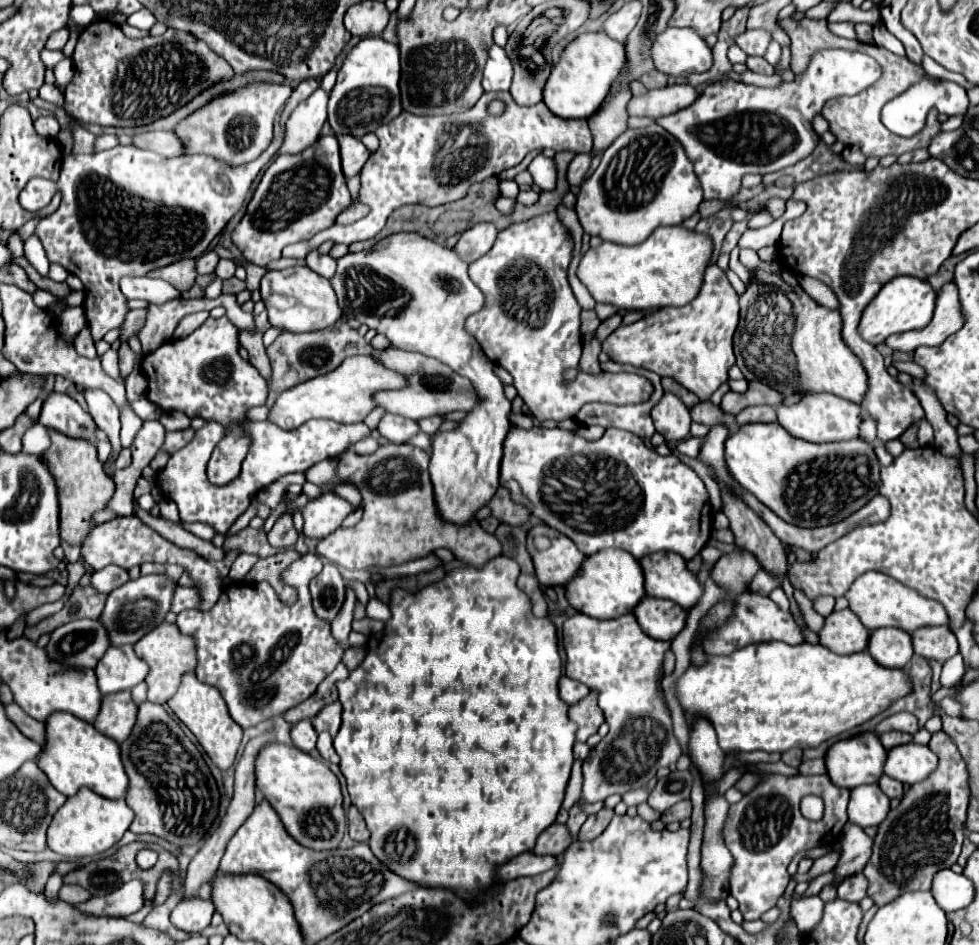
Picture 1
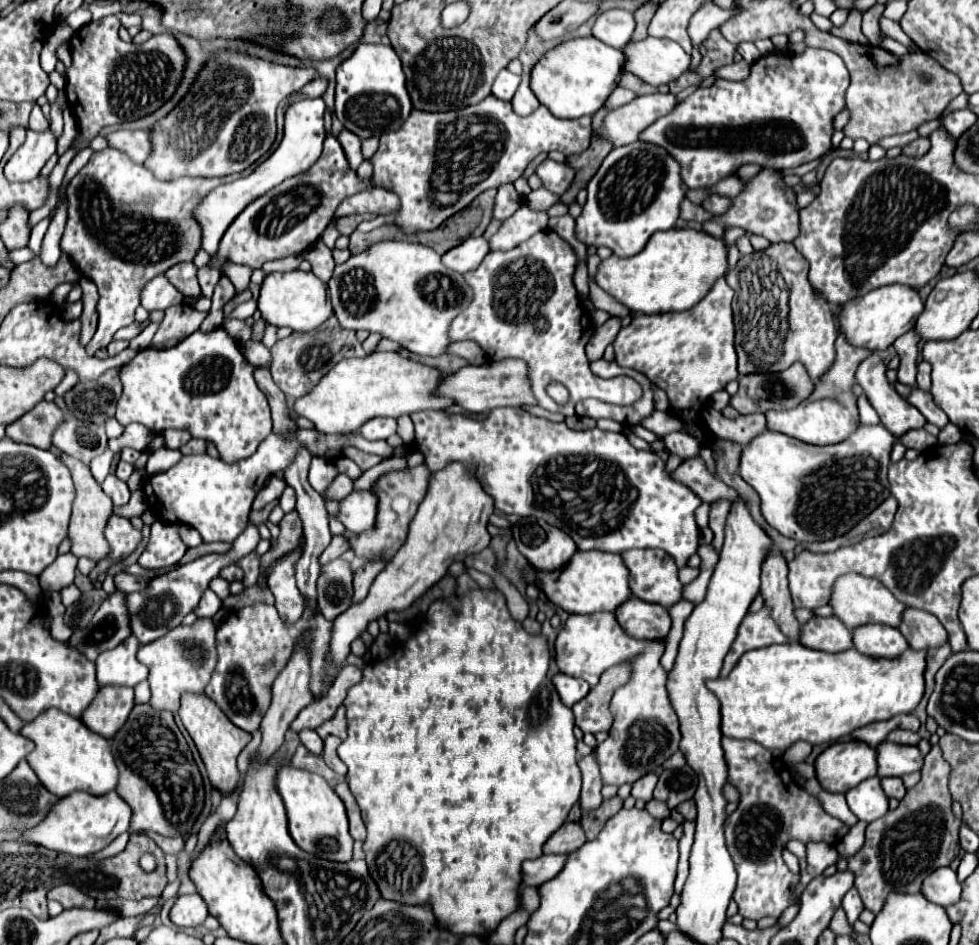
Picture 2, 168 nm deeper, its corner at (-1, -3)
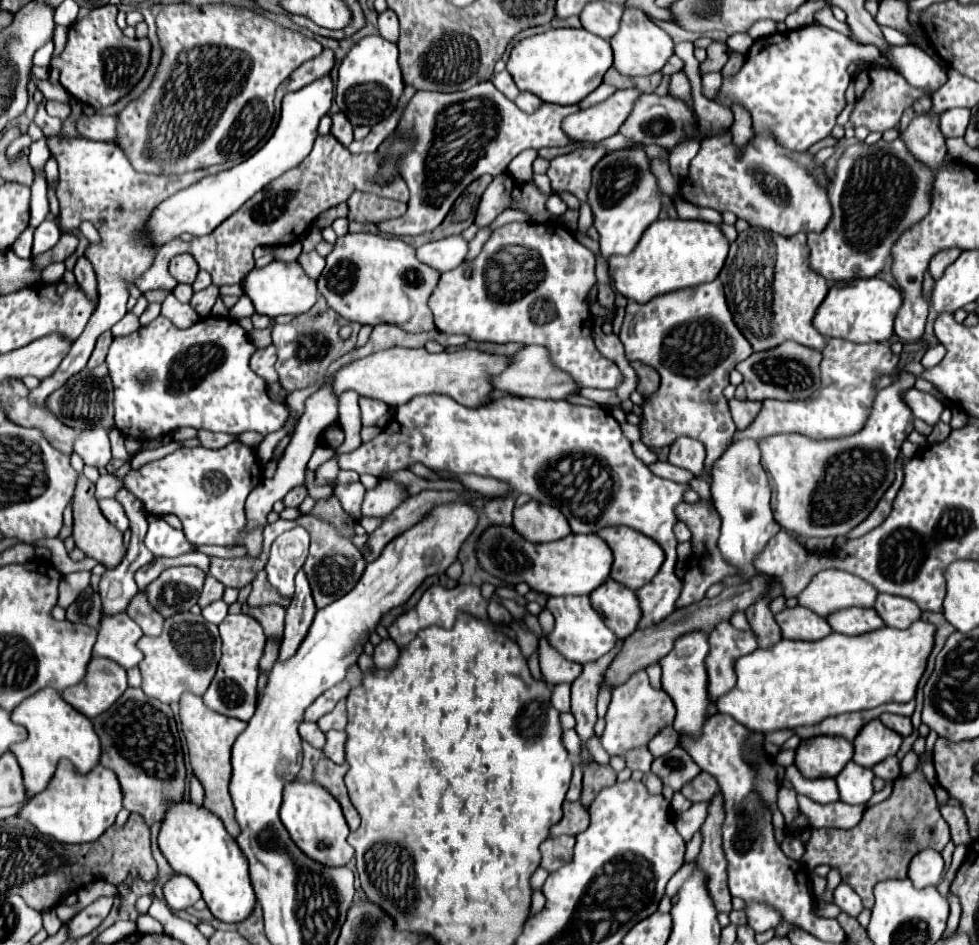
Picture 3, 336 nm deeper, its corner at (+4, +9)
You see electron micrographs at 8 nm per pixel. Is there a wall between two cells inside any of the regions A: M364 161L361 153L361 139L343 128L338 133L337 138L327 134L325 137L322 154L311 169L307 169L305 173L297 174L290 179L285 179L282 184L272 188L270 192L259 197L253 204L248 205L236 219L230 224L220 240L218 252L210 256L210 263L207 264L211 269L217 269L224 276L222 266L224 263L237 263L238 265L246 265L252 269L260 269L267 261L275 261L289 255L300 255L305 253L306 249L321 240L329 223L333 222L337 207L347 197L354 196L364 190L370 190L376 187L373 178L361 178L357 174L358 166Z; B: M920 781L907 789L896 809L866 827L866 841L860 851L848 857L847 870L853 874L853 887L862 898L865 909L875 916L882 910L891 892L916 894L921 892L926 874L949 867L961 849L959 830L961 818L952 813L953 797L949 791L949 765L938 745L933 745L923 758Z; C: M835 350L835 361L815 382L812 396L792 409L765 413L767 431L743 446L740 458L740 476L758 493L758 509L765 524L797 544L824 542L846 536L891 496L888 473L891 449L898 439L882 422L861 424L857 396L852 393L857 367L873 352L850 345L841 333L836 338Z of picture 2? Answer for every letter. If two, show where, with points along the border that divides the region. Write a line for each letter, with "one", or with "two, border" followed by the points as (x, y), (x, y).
A: two, border (337, 138), (347, 162), (356, 170)
B: one
C: two, border (861, 424), (840, 442), (826, 445), (809, 444), (782, 432), (767, 430)

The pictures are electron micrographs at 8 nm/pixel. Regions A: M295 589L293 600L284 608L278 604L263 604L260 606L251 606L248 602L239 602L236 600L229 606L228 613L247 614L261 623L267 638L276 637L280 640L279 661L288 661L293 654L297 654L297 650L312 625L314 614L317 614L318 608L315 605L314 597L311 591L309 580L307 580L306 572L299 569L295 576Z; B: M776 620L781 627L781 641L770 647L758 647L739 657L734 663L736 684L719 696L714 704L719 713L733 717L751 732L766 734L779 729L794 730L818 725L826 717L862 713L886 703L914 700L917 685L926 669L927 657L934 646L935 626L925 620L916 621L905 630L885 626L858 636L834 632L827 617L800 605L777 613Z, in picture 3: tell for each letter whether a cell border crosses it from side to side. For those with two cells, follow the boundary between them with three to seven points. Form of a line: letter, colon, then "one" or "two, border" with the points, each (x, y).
A: two, border (286, 608), (283, 617), (281, 640)
B: two, border (834, 632), (815, 640), (782, 638)

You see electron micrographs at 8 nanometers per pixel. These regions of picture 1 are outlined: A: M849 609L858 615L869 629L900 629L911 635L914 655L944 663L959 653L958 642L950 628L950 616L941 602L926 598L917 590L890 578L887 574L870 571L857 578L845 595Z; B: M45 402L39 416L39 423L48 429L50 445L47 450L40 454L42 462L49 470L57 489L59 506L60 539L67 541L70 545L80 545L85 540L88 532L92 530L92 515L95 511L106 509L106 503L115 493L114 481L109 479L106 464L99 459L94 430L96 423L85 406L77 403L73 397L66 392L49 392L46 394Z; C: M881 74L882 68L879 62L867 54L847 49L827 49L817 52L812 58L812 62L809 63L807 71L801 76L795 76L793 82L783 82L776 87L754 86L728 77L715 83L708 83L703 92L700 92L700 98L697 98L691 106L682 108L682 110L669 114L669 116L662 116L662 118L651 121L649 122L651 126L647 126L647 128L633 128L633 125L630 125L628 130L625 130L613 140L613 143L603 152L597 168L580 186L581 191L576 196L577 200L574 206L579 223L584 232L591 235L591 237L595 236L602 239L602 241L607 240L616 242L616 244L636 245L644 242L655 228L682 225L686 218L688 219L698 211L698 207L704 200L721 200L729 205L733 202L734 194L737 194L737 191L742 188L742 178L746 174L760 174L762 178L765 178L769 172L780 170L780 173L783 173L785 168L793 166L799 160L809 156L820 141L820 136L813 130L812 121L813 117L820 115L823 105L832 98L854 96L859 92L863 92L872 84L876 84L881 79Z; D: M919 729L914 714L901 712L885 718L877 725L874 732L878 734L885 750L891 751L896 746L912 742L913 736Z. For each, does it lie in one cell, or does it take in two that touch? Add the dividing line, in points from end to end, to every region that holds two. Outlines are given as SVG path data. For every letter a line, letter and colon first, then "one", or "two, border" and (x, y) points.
A: two, border (949, 627), (946, 625), (926, 625), (918, 628), (911, 635)
B: two, border (48, 429), (51, 427), (71, 436), (88, 438), (95, 443)
C: two, border (653, 121), (672, 133), (682, 145), (692, 163), (704, 199)
D: two, border (878, 734), (889, 730), (898, 730), (912, 736)

